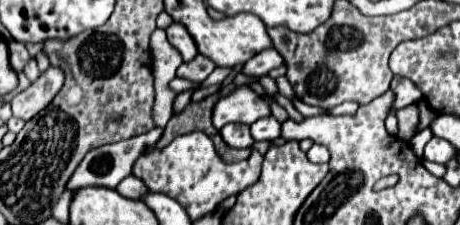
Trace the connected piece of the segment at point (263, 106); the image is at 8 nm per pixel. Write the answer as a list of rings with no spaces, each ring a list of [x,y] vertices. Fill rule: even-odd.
[[[240,86],[236,92],[218,100],[218,104],[214,106],[212,122],[220,130],[224,124],[230,122],[252,124],[260,118],[266,118],[268,114],[270,114],[270,104],[264,98],[260,98],[256,92],[252,92],[248,86]]]

